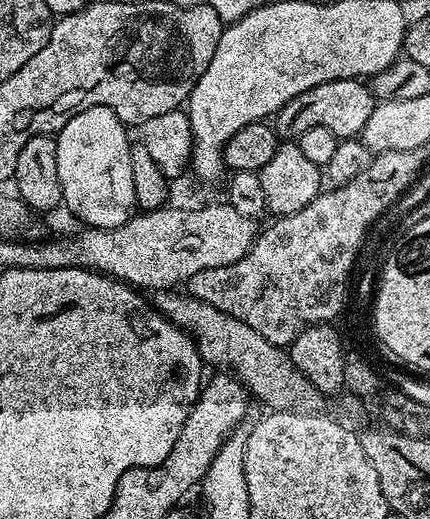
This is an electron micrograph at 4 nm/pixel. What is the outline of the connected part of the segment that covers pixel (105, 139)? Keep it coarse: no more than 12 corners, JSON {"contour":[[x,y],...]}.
{"contour":[[104,105],[56,134],[64,208],[90,229],[138,212],[127,127]]}

